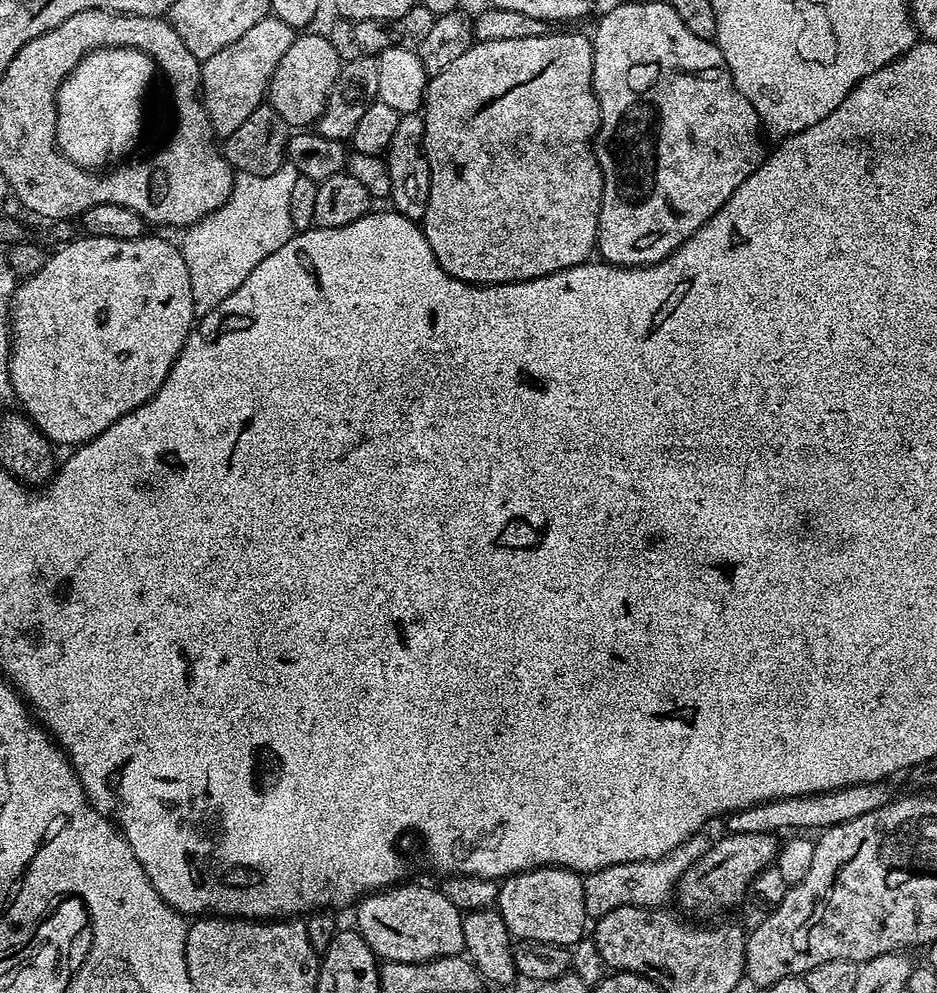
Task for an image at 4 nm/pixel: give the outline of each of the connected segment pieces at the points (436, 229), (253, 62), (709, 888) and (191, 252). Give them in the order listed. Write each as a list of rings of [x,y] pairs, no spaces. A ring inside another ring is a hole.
[[[556,32],[546,36],[535,36],[534,38],[510,38],[510,42],[476,42],[461,54],[455,62],[450,62],[446,70],[442,70],[436,76],[431,77],[428,82],[428,91],[424,94],[424,107],[422,115],[424,118],[424,153],[430,166],[430,202],[426,206],[426,214],[422,221],[424,237],[430,242],[430,250],[434,250],[434,258],[454,278],[458,278],[467,284],[513,284],[519,280],[530,278],[542,278],[546,274],[554,274],[558,270],[566,270],[570,266],[589,263],[590,257],[596,252],[596,235],[598,234],[598,214],[602,206],[602,190],[604,179],[600,163],[596,160],[593,140],[600,126],[600,107],[596,101],[596,92],[592,89],[592,42],[587,35],[580,32]]]
[[[266,15],[251,30],[246,30],[238,42],[230,42],[230,46],[218,50],[208,60],[203,61],[200,70],[200,90],[206,110],[210,114],[212,127],[217,137],[223,138],[234,134],[259,104],[265,103],[268,95],[268,83],[272,80],[278,62],[282,62],[282,54],[290,50],[297,33],[286,22],[274,15]]]
[[[758,832],[756,834],[724,834],[721,840],[712,840],[708,848],[680,876],[678,896],[680,904],[688,912],[697,912],[704,916],[715,908],[732,908],[744,895],[749,895],[750,885],[764,868],[776,859],[778,840],[773,833]]]
[[[287,162],[278,170],[274,170],[274,174],[265,176],[241,172],[232,181],[232,193],[228,201],[183,233],[184,244],[181,243],[179,249],[184,256],[186,270],[190,270],[190,294],[194,298],[197,317],[210,314],[210,310],[226,302],[226,298],[230,298],[230,294],[234,294],[234,290],[238,290],[242,282],[246,282],[258,262],[270,258],[274,250],[286,246],[288,239],[294,235],[290,222],[290,190],[294,187],[296,177],[295,166]]]

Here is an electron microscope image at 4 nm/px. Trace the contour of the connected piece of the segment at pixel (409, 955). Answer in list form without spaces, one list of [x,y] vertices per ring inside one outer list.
[[[404,883],[382,888],[355,905],[354,928],[366,946],[370,946],[370,950],[384,962],[426,962],[461,955],[464,952],[464,916],[454,902],[450,902],[439,887]]]

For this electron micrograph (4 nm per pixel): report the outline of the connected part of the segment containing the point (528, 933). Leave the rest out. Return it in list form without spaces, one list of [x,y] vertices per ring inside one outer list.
[[[545,866],[517,872],[500,884],[496,908],[517,941],[533,940],[573,946],[586,936],[584,923],[590,920],[581,873],[571,868]]]

